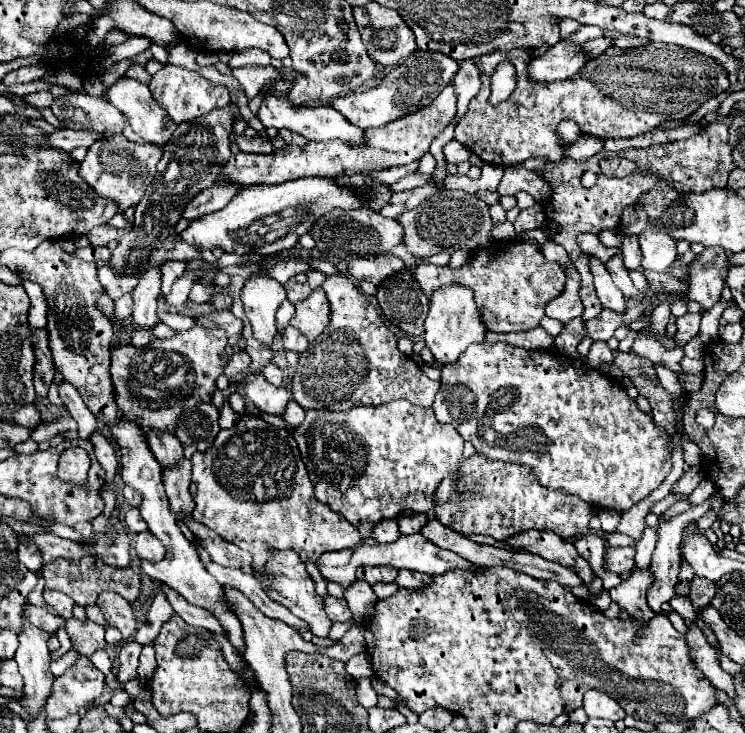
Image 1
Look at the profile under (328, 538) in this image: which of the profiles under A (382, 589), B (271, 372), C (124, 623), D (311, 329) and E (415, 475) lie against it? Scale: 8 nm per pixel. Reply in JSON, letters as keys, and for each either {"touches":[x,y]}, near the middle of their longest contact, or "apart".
{"A":"apart","B":"apart","C":"apart","D":"apart","E":{"touches":[313,489]}}

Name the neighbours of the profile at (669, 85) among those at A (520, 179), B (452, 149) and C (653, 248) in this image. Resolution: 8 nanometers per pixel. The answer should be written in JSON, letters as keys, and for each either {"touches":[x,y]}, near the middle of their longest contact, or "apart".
{"A":{"touches":[511,166]},"B":{"touches":[462,144]},"C":"apart"}

